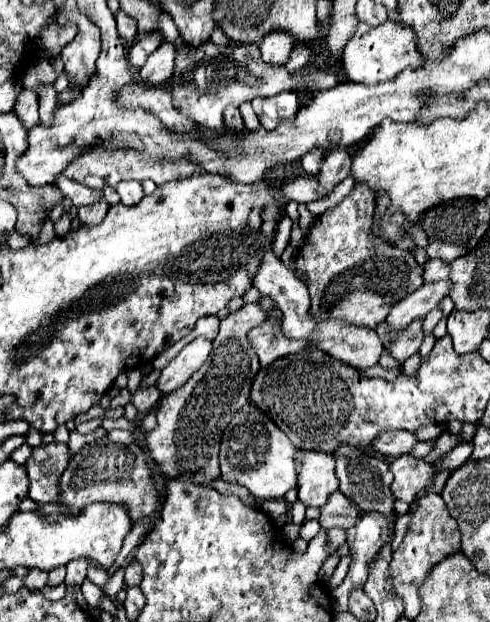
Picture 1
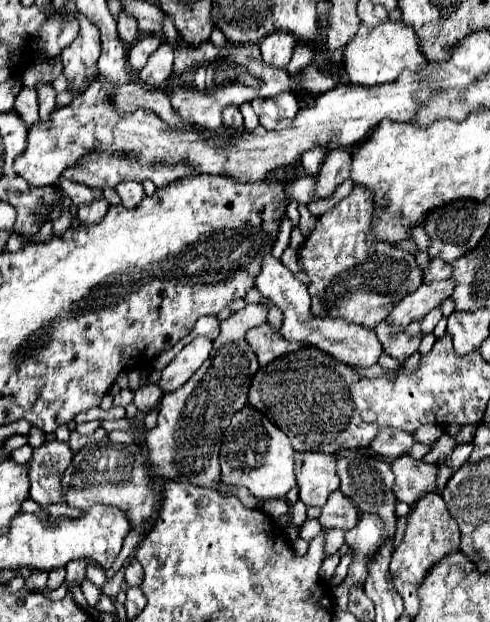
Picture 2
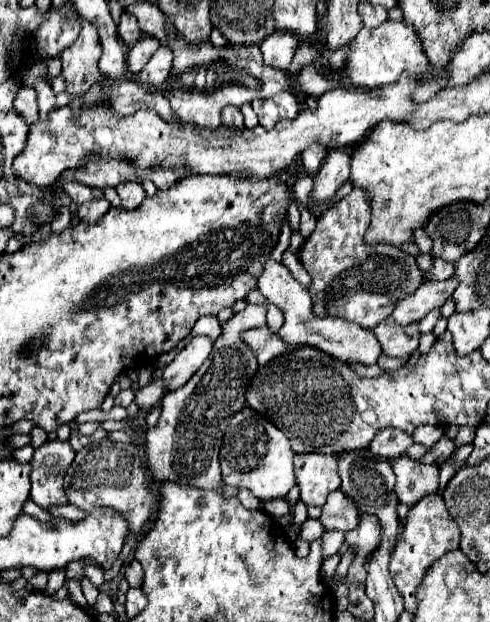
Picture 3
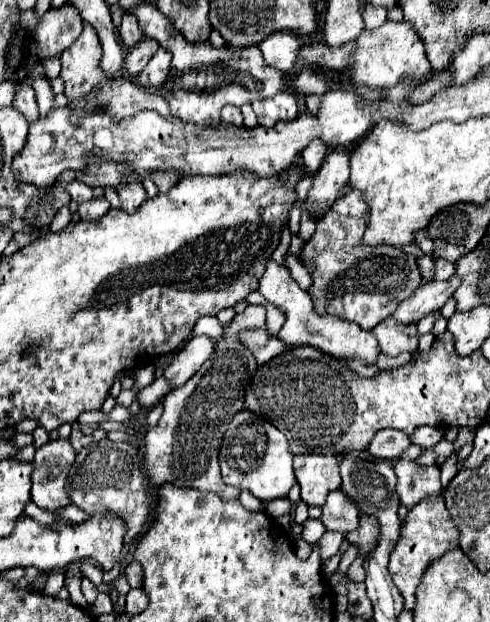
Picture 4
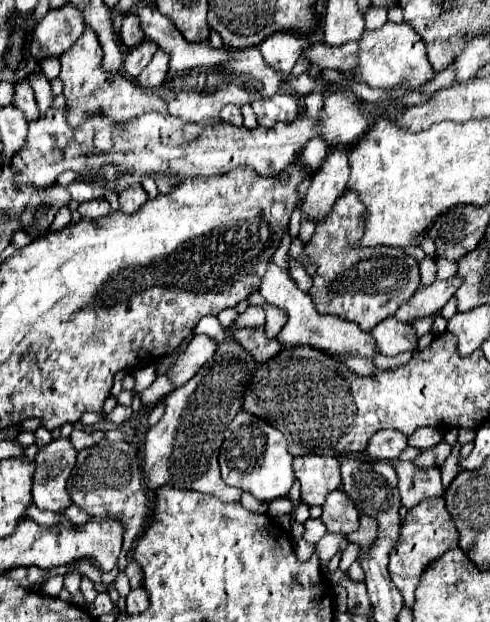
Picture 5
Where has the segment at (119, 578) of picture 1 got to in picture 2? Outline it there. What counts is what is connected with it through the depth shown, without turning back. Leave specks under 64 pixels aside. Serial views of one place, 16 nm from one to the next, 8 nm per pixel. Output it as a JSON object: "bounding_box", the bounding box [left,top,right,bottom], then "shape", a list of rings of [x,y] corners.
{"bounding_box":[101,568,124,597],"shape":[[[124,568],[117,572],[117,574],[109,579],[102,587],[101,591],[109,597],[116,597],[121,590],[121,583],[124,580]]]}

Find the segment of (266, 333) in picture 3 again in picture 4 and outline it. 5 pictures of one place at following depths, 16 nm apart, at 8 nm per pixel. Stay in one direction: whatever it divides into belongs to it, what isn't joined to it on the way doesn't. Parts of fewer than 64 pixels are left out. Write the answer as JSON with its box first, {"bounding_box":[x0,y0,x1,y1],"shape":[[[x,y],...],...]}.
{"bounding_box":[238,328,286,364],"shape":[[[256,328],[256,330],[244,330],[238,334],[238,340],[254,354],[258,364],[266,364],[268,360],[272,360],[274,356],[278,356],[278,352],[284,352],[286,346],[284,342],[280,342],[276,336],[270,338],[266,328]]]}

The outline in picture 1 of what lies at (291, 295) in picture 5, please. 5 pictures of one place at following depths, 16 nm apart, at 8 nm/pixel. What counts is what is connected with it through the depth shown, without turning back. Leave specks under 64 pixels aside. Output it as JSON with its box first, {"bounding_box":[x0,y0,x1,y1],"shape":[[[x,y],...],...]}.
{"bounding_box":[254,252,382,368],"shape":[[[268,252],[262,260],[262,266],[254,278],[254,286],[262,292],[262,296],[268,296],[274,300],[274,304],[282,310],[282,330],[290,340],[312,340],[320,350],[330,354],[332,358],[350,364],[354,368],[370,368],[378,364],[378,358],[382,354],[382,342],[378,340],[378,334],[372,328],[360,328],[354,324],[344,324],[342,320],[312,320],[308,308],[310,308],[310,296],[304,282],[300,282],[292,270],[288,270],[280,258],[276,258],[272,252]]]}

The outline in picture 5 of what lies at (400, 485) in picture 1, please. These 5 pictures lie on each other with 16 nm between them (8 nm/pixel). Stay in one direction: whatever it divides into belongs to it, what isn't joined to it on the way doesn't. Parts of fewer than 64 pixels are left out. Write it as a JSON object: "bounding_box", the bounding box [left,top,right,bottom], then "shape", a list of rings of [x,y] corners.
{"bounding_box":[396,462,444,508],"shape":[[[396,462],[398,490],[404,508],[414,508],[426,498],[444,496],[444,486],[440,480],[440,468],[418,468],[412,462]]]}

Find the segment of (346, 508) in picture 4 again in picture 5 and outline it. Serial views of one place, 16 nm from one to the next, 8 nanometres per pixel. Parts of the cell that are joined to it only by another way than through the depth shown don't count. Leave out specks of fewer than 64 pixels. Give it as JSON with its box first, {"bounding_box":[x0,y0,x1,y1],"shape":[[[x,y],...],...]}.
{"bounding_box":[320,490,360,536],"shape":[[[334,490],[326,496],[320,520],[326,524],[328,532],[348,536],[360,526],[360,512],[342,490]]]}

